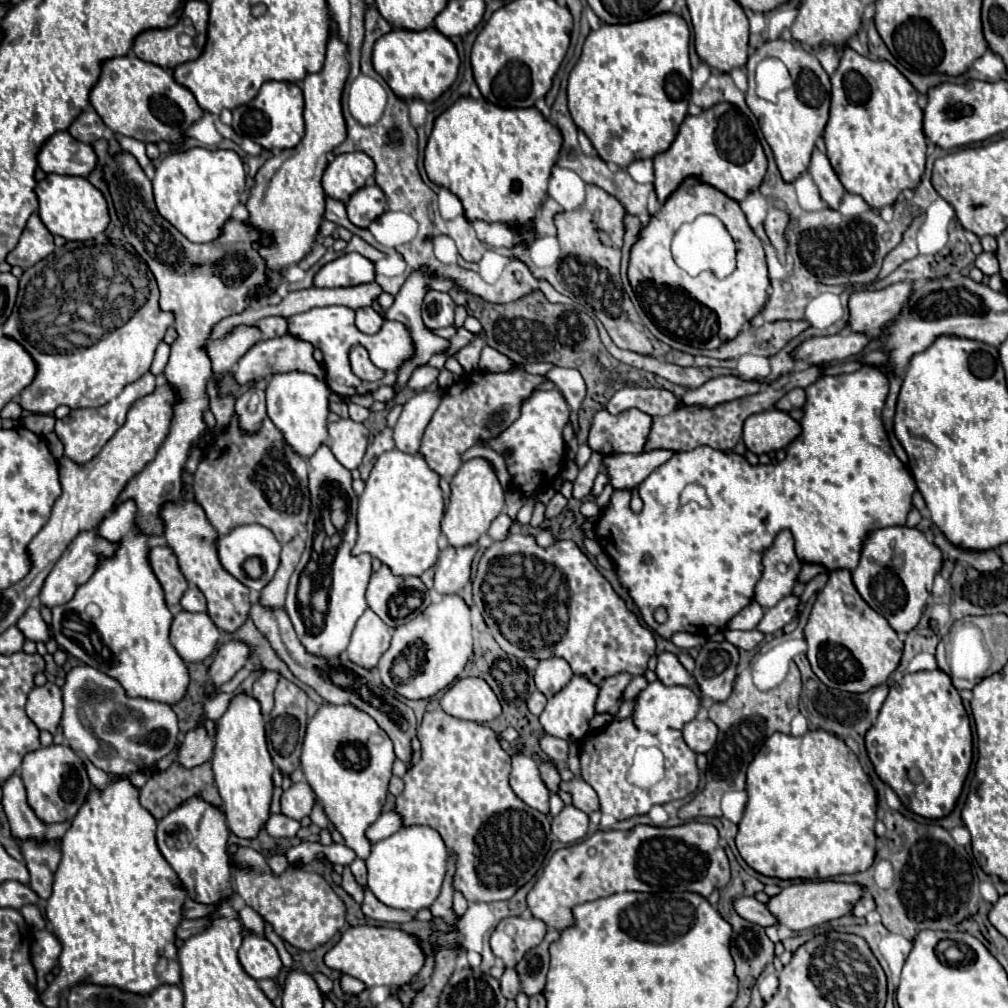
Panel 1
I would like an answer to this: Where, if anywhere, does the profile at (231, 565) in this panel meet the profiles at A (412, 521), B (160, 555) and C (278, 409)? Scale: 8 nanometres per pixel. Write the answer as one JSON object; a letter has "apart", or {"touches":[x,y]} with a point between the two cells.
{"A":"apart","B":"apart","C":"apart"}

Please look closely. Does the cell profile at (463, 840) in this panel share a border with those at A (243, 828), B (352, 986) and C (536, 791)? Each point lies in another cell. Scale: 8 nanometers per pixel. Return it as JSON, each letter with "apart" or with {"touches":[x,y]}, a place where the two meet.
{"A":"apart","B":"apart","C":{"touches":[518,796]}}

